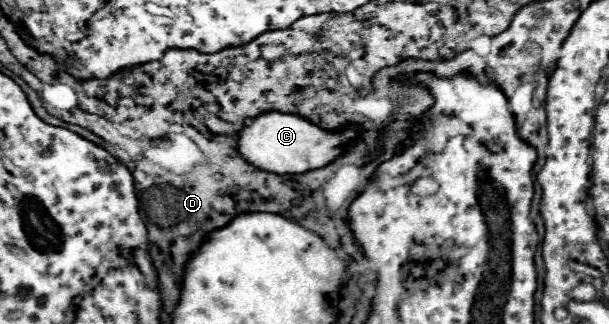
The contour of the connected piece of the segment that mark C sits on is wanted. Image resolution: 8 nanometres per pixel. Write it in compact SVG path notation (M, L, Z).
M267 111L251 119L251 123L243 125L243 129L237 135L237 151L239 155L243 155L247 163L259 167L261 171L271 171L277 175L293 175L325 167L337 155L343 153L343 147L355 135L357 127L347 127L343 131L323 131L321 127L299 115Z

